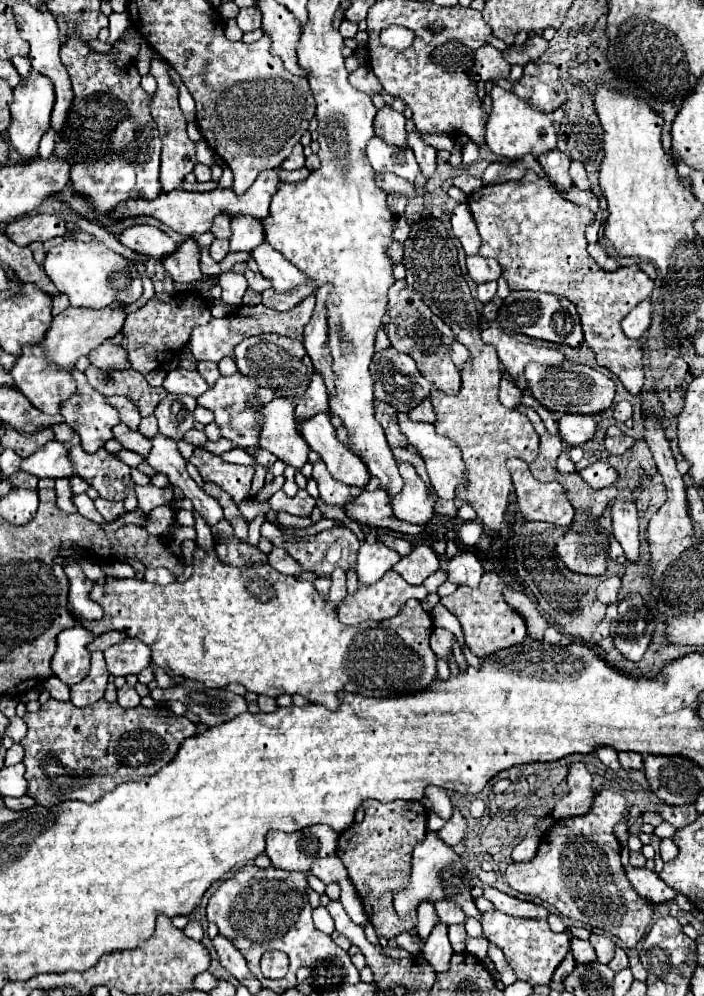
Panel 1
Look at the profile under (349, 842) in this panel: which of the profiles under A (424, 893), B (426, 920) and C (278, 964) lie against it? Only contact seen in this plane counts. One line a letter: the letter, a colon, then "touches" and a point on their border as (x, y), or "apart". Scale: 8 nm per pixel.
A: touches (409, 881)
B: touches (417, 920)
C: apart

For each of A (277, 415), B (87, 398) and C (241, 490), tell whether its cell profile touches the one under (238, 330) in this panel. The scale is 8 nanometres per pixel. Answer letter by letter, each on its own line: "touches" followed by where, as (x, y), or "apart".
A: apart
B: apart
C: apart

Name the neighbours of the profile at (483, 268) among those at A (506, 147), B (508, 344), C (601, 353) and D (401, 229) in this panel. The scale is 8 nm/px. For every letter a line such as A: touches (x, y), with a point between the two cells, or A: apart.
A: apart
B: apart
C: touches (495, 260)
D: apart

